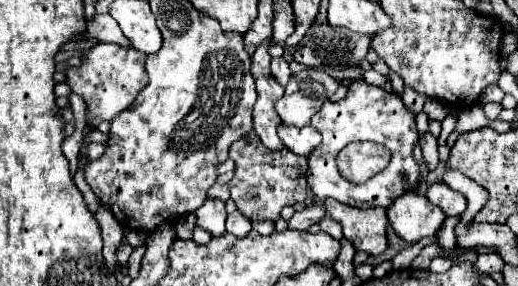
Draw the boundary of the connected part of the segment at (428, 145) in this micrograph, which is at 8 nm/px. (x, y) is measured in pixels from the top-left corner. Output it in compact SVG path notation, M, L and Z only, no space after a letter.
M424 132L418 140L420 148L422 148L422 154L424 154L424 160L428 164L430 170L434 170L438 166L438 140L430 134L430 132Z

